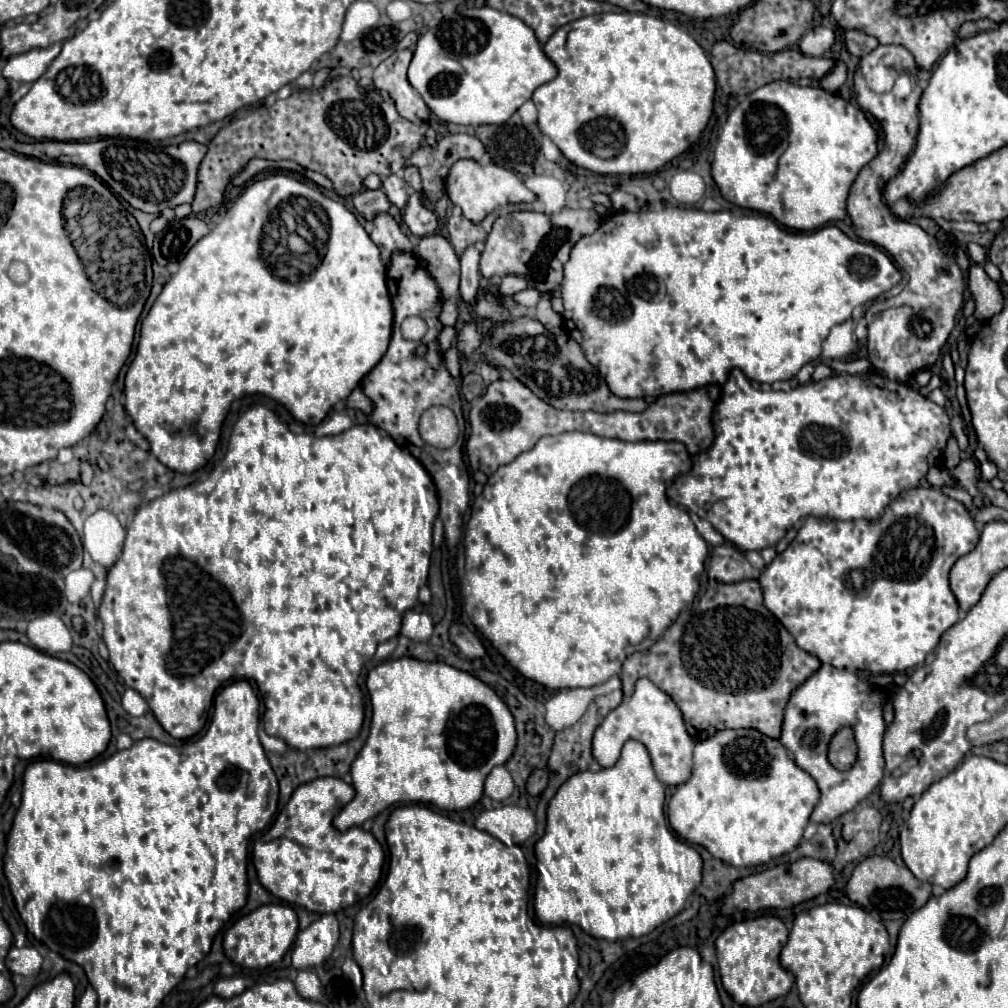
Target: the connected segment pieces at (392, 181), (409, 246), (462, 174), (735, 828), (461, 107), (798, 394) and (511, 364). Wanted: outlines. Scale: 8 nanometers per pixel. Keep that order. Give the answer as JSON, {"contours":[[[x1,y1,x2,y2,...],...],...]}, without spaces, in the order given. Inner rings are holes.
{"contours":[[[397,174,387,176,383,180,383,190,385,190,387,198,391,200,391,204,395,204,397,208,405,208,407,200,409,200,409,192,411,192,411,186,405,180,401,180]],[[377,214,373,218,371,240,381,250,381,258,383,258,385,266,389,264,389,258,393,252,397,252,397,250,411,252,413,250,413,242,401,232,399,224,393,220,391,214]],[[457,160,457,164,453,164,453,168,449,170,449,176,445,180,445,188,447,188,451,202,461,206,463,214,473,224,481,222,489,212,493,212,499,206,535,200,535,194,525,186,525,182,517,174,513,174,511,170,501,168,493,162,487,166,481,166,475,160]],[[721,730,703,742,695,744,691,778,677,786,667,804,671,828,685,840,705,846,715,858,731,866,757,866,771,858,791,852,809,822,809,816,819,802,815,780,787,756,779,740,763,736,757,730]],[[459,8,447,22,419,36,409,66,409,82,445,122,463,126,503,124,541,84,557,76,535,32,515,16,495,8]],[[733,368,729,372,729,380,723,386,723,398,713,410,713,428,715,428,713,446,707,452,701,452,701,454,693,456,693,468,685,476,679,476,669,486,667,496,673,502,677,502,679,506,683,506,685,510,695,512,703,520,709,520,711,526,719,534,723,534,727,540,731,540,733,544,737,544,743,550,763,550,767,546,775,546,799,518,809,516,809,514,819,516,819,518,833,518,833,520,859,520,859,518,877,520,877,518,881,518,883,508,891,500,895,500,907,488,919,486,919,482,925,478,929,466,943,464,945,444,947,444,949,434,951,434,949,416,945,414,945,410,941,406,937,406,929,398,917,394,907,384,891,382,889,378,885,378,877,372,867,374,867,376,837,374,837,376,831,376,831,378,819,380,819,382,809,382,809,384,797,386,789,392,783,392,783,390,753,388,749,378,739,368]],[[517,318,511,324,497,326,489,336,489,362,511,370,515,378,531,388,541,400,561,410,593,410,593,412,643,412,649,404,641,398,617,398,609,392,603,376,587,362,581,346,569,336,553,336,537,318]]]}

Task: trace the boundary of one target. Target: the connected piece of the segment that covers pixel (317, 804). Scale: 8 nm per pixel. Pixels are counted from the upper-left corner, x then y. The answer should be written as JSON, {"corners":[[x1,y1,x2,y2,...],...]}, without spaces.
{"corners":[[325,776,301,784,287,806,279,812,267,832,253,844,253,864,261,884,277,898,303,906,311,912,337,912,371,894,381,878,383,848,375,836,363,828,339,832,333,826,335,814,353,798,353,784]]}

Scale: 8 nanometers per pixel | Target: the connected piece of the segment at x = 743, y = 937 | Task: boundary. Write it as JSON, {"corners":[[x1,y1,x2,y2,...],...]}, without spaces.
{"corners":[[761,916,731,924,715,942,719,974,725,990,735,1002,747,1006,761,1006,787,994,795,982,795,976,779,962,779,952,787,942,789,930,775,916]]}

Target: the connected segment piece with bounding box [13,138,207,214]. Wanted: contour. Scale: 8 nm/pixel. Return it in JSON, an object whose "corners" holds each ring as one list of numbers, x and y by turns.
{"corners":[[103,138,95,142,47,142,47,144,15,144,13,150,23,156,43,162,61,162,87,168,97,174,111,190,121,194,133,208,159,214,165,208,175,208,191,202,195,196,197,168,207,152,207,146,183,142,177,146,159,146,157,142,139,142,131,138]]}

